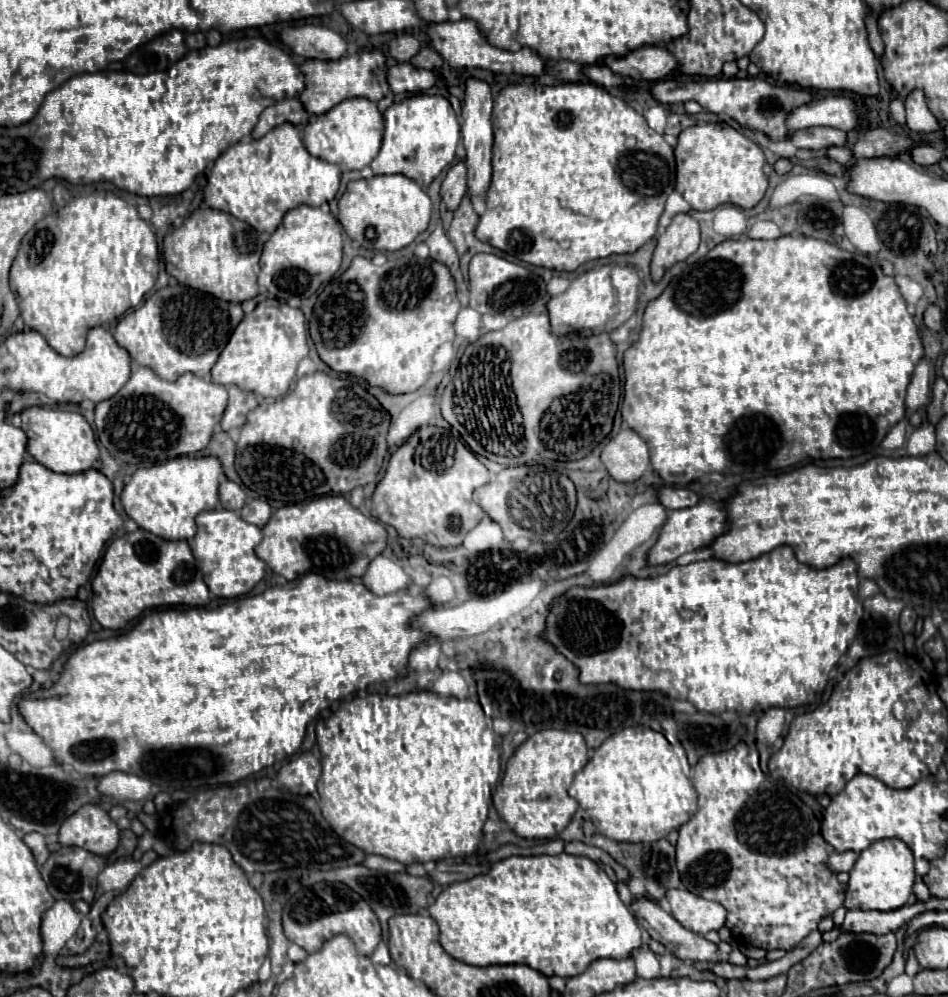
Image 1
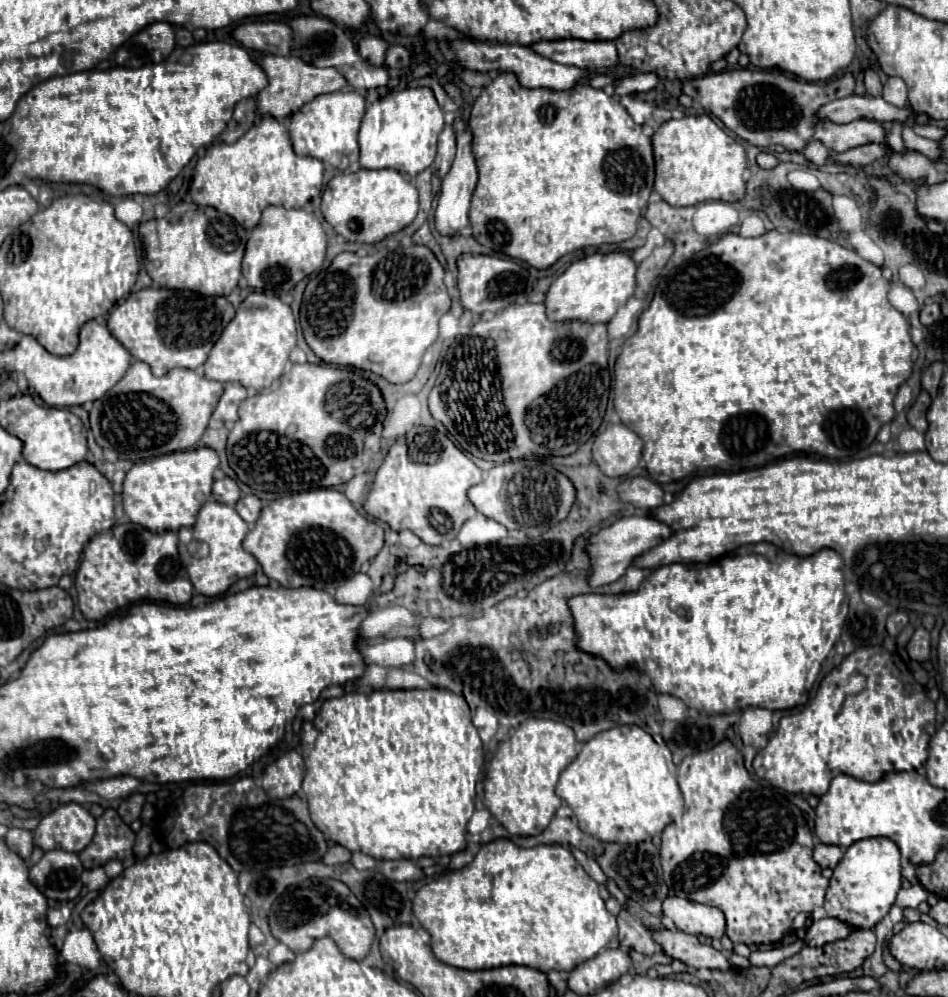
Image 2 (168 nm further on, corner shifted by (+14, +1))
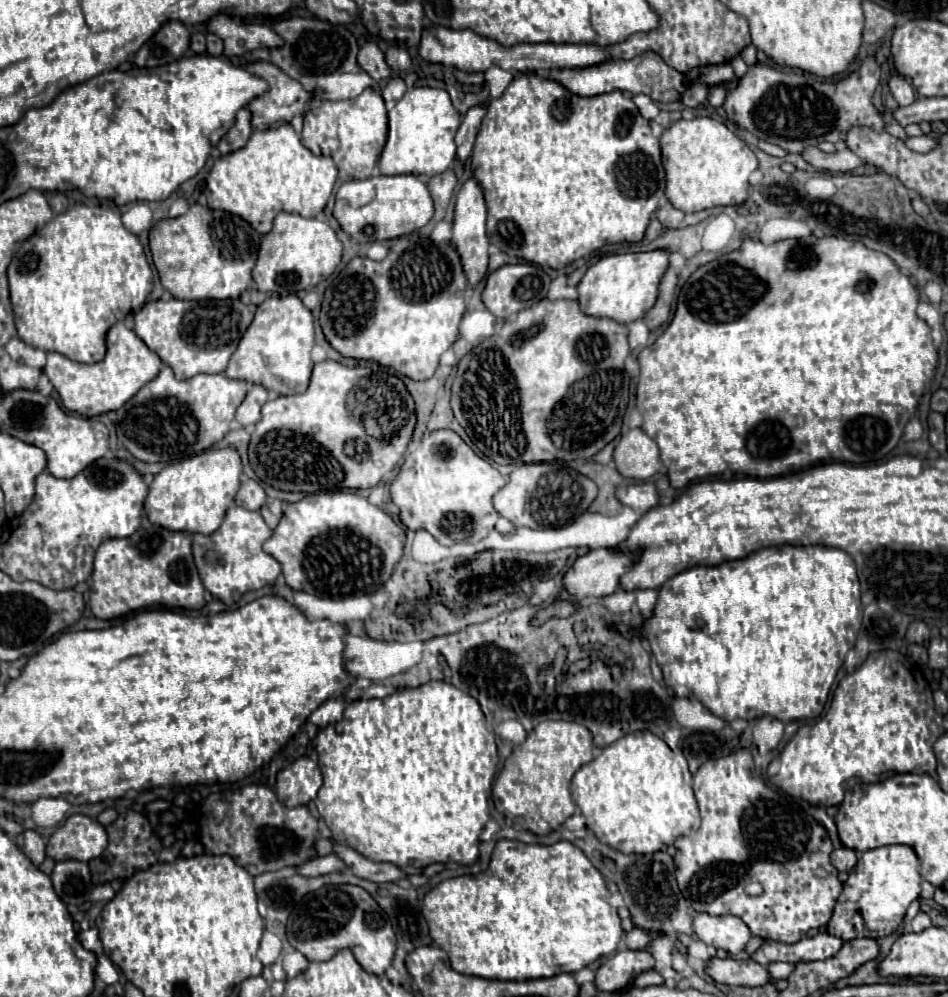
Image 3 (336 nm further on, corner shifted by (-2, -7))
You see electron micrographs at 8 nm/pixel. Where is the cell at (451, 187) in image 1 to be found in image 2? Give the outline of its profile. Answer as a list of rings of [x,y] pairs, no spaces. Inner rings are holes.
[[[446,124],[440,138],[438,138],[438,154],[434,160],[436,172],[444,178],[454,162],[456,156],[456,134],[454,134],[454,124]]]

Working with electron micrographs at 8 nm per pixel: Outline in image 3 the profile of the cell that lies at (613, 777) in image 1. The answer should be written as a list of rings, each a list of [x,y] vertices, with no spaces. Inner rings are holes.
[[[634,732],[602,748],[598,758],[574,774],[570,792],[586,818],[586,826],[596,834],[596,838],[624,854],[666,850],[676,842],[676,838],[690,836],[700,826],[700,806],[694,794],[694,774],[689,771],[686,758],[682,752],[668,748],[668,744],[652,732]]]

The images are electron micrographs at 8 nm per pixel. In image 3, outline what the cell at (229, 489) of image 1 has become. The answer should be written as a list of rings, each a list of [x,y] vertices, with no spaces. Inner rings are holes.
[[[246,480],[242,482],[238,494],[236,494],[236,504],[248,510],[260,510],[262,504],[266,502],[264,488],[256,480]]]

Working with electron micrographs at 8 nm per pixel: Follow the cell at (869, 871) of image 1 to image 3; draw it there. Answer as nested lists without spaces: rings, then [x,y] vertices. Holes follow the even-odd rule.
[[[894,844],[866,850],[844,884],[834,914],[828,922],[828,932],[840,936],[842,940],[878,940],[892,934],[902,924],[910,902],[920,896],[920,882],[920,862],[910,846]]]

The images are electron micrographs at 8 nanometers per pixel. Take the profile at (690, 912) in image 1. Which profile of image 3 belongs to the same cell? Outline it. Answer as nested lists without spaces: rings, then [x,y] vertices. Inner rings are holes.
[[[706,912],[696,914],[694,932],[702,942],[724,948],[728,954],[740,954],[752,936],[738,916],[710,916]]]

